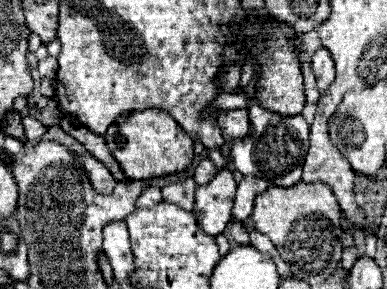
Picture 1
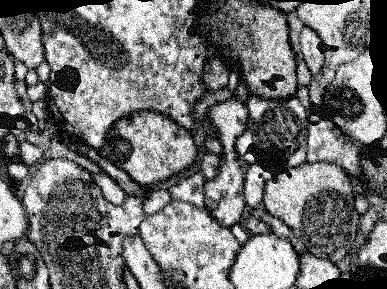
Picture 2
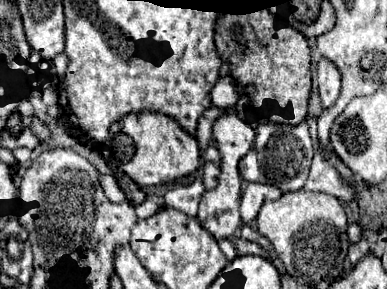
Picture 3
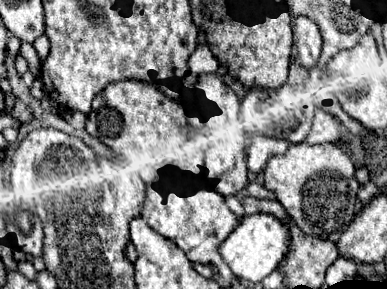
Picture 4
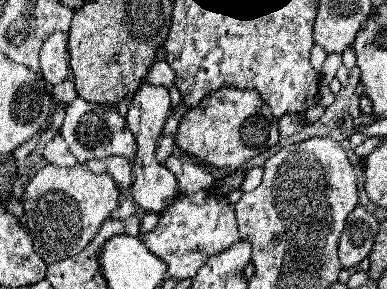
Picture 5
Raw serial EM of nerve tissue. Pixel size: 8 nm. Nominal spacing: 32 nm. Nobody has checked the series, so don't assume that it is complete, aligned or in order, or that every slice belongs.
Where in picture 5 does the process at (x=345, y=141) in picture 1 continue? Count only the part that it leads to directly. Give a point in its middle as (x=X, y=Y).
(x=17, y=104)

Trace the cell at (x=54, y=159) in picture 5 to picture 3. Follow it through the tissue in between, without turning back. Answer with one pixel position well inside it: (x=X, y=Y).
(x=325, y=178)

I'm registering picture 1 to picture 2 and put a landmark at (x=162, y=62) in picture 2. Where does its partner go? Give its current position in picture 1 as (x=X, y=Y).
(x=173, y=60)

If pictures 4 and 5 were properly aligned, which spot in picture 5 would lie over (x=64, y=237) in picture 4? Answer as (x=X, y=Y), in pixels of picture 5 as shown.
(x=317, y=252)

